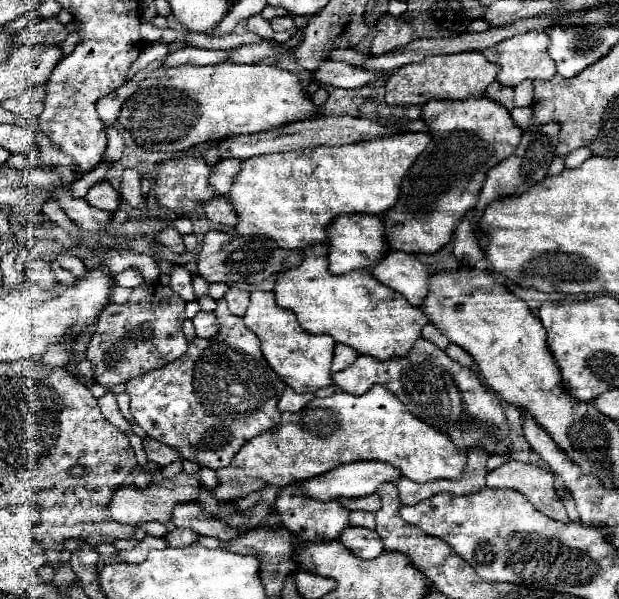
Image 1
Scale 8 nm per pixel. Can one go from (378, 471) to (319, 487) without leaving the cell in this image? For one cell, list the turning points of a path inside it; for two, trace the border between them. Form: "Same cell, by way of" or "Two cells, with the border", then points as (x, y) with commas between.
Same cell, by way of (378, 469)

